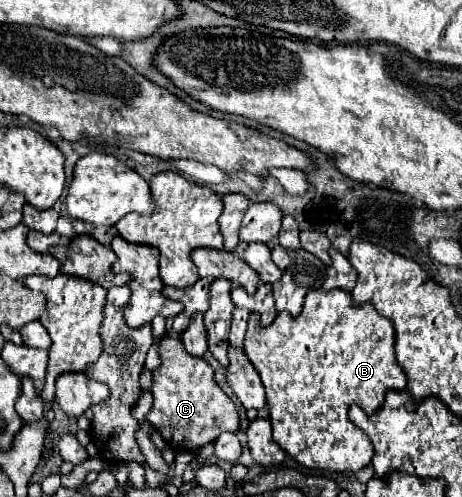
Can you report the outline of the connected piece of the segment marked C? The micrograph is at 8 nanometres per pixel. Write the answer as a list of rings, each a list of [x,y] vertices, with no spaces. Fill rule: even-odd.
[[[166,335],[160,341],[160,367],[152,371],[152,397],[154,405],[146,415],[146,421],[162,435],[174,453],[186,453],[186,449],[200,449],[214,441],[224,431],[238,431],[240,417],[232,399],[220,389],[214,379],[214,369],[202,359],[192,357],[180,337]]]

